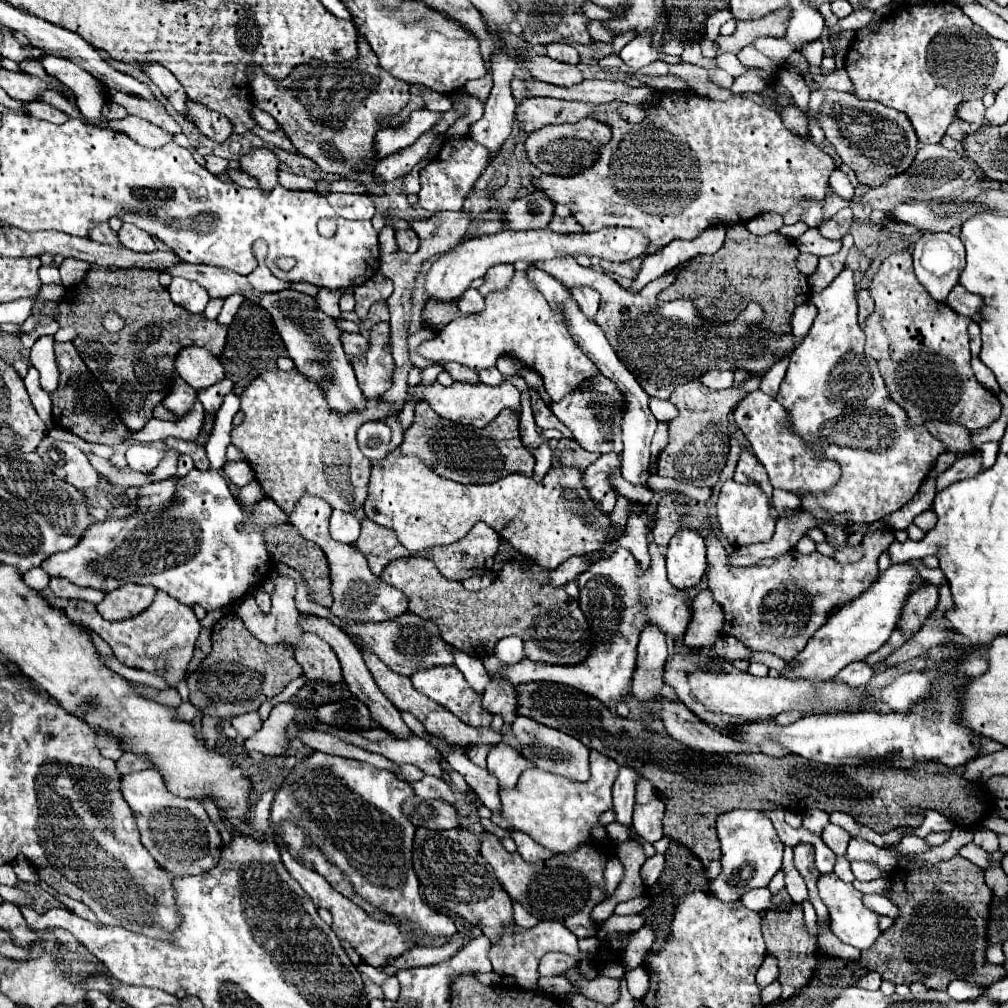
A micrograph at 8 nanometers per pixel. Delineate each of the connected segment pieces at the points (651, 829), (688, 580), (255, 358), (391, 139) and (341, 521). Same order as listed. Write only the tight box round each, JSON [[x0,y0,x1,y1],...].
[[633,799,665,843],[667,529,707,589],[219,301,285,395],[377,109,439,159],[329,509,359,545]]

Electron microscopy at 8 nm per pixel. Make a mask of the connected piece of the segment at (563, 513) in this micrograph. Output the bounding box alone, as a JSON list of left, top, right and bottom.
[363,451,613,569]

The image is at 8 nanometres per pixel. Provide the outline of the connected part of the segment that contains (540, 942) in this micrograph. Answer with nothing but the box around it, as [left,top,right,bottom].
[491,921,579,989]

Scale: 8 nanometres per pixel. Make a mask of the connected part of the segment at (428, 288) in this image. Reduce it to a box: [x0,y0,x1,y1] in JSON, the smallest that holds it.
[423,229,647,303]

